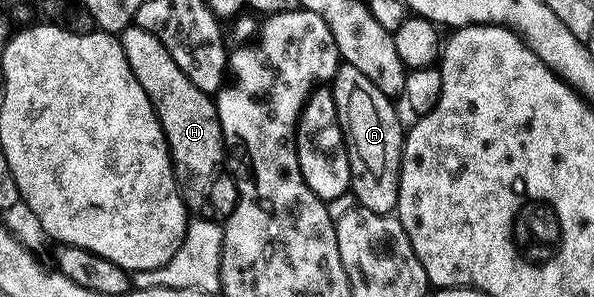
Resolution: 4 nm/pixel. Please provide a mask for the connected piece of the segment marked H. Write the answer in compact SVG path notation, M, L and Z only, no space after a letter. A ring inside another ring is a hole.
M135 25L119 32L118 38L122 49L126 53L126 61L138 77L138 85L146 93L146 97L152 102L154 113L158 117L160 127L164 130L164 136L168 142L168 152L172 155L172 169L176 173L176 185L180 188L180 195L184 198L184 206L188 208L193 216L213 221L223 221L236 208L236 181L226 166L226 148L224 145L224 134L218 121L218 113L213 96L206 94L182 69L178 69L178 61L170 57L166 45L154 37L146 29Z

